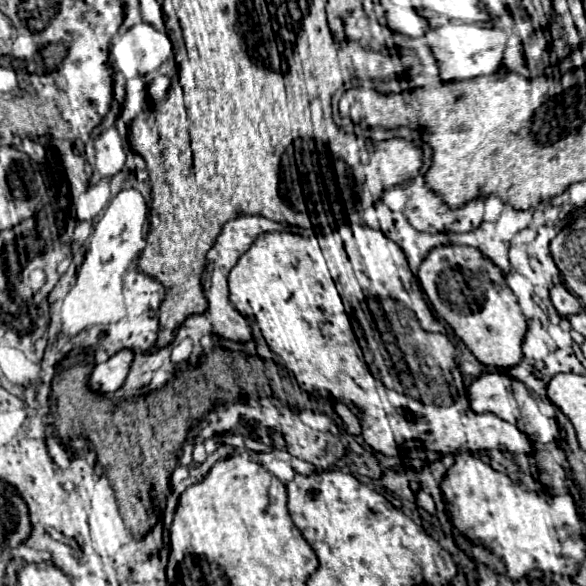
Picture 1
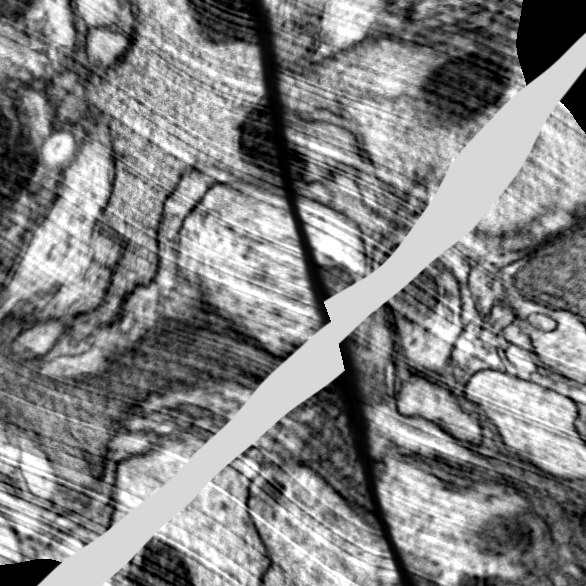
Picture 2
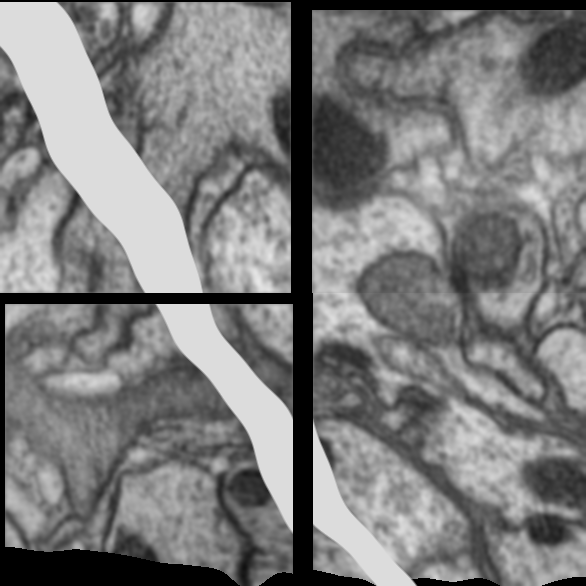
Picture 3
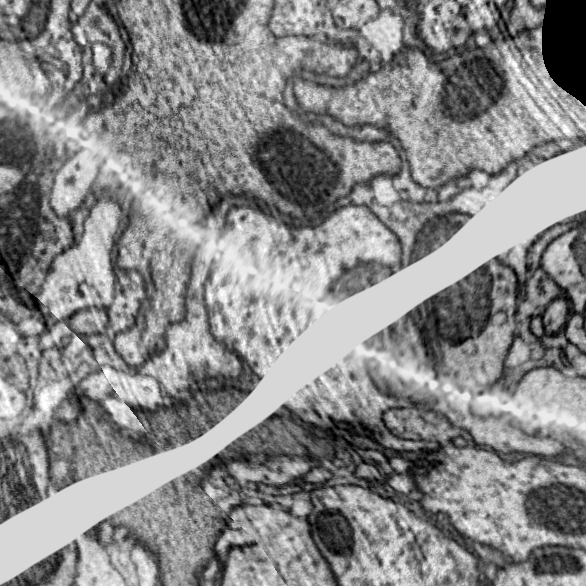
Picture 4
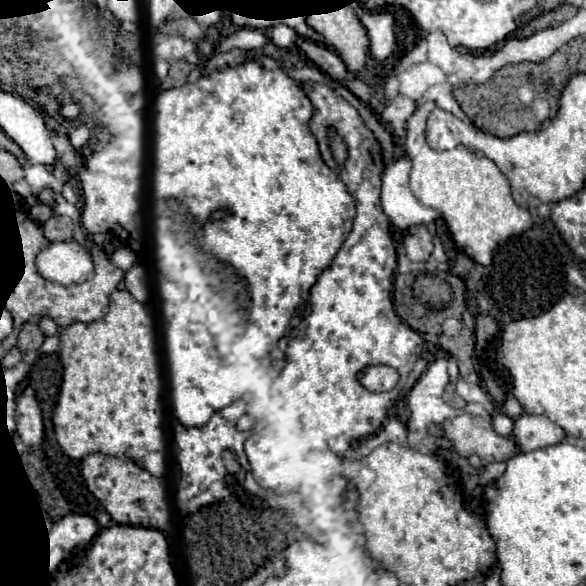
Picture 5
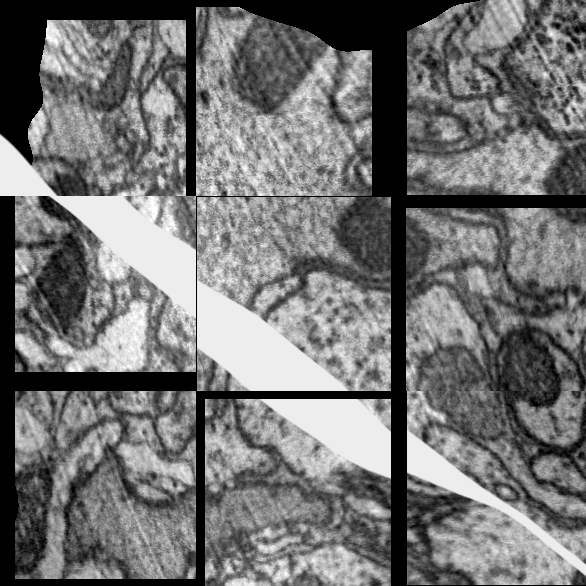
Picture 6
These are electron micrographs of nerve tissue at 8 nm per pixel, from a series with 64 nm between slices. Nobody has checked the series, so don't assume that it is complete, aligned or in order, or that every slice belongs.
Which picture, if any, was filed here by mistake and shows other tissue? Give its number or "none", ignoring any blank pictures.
5

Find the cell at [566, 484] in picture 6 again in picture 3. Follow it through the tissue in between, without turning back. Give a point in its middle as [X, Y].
[501, 357]

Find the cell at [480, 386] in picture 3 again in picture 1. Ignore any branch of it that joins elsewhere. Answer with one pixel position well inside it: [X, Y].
[293, 287]

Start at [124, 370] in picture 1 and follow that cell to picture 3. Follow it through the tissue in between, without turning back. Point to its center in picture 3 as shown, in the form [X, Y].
[42, 360]

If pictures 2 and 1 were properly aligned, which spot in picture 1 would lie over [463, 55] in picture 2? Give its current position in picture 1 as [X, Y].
[558, 93]

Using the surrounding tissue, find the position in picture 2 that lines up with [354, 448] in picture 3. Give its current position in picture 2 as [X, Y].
[303, 497]

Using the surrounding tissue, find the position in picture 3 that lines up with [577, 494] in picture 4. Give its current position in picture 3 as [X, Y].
[572, 467]

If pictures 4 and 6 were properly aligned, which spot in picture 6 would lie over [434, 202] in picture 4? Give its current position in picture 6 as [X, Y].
[523, 305]

